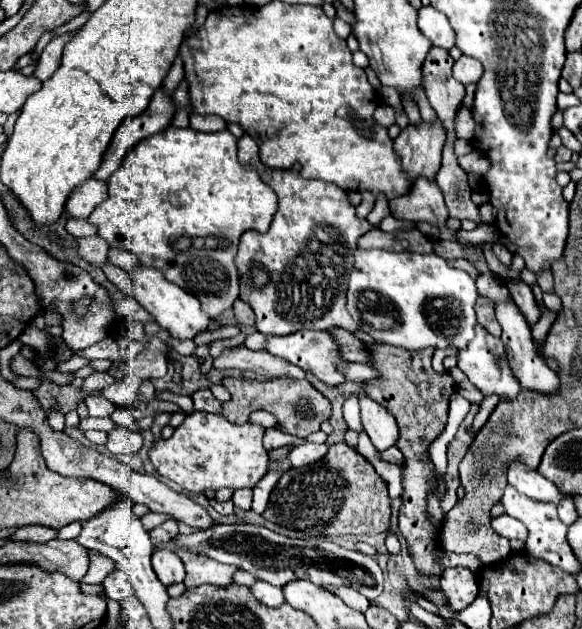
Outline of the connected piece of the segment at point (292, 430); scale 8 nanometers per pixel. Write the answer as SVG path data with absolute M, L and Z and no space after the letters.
M226 377L222 385L232 393L232 399L222 405L222 415L232 423L246 423L248 415L256 409L270 411L278 417L280 429L290 435L308 437L310 433L320 431L320 423L330 417L330 401L312 387L306 379L272 379L272 381L248 381L248 379L234 379Z

